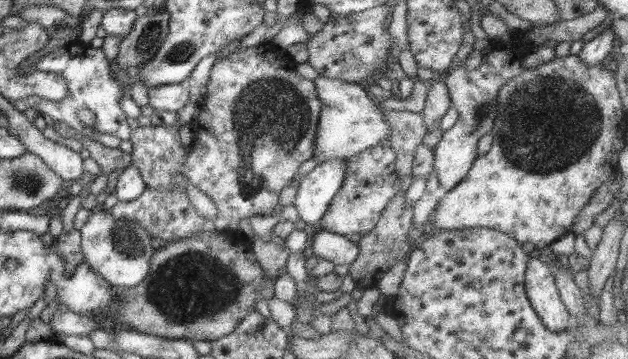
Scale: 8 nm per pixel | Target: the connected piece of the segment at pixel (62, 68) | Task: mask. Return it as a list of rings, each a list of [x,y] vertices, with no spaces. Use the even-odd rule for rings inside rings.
[[[76,41],[72,44],[65,45],[55,49],[53,52],[41,56],[32,68],[23,68],[22,75],[26,76],[31,72],[47,72],[59,74],[65,80],[67,86],[67,95],[58,102],[45,102],[45,100],[26,100],[25,105],[38,112],[38,115],[47,115],[53,122],[65,122],[67,126],[74,128],[77,134],[81,134],[87,138],[93,138],[95,132],[103,134],[112,134],[119,140],[127,140],[132,131],[127,122],[128,118],[119,108],[119,101],[126,93],[117,82],[109,76],[109,61],[106,61],[105,55],[100,48],[93,49]],[[77,111],[89,111],[95,117],[92,125],[86,127],[81,121],[77,120],[75,113]]]

